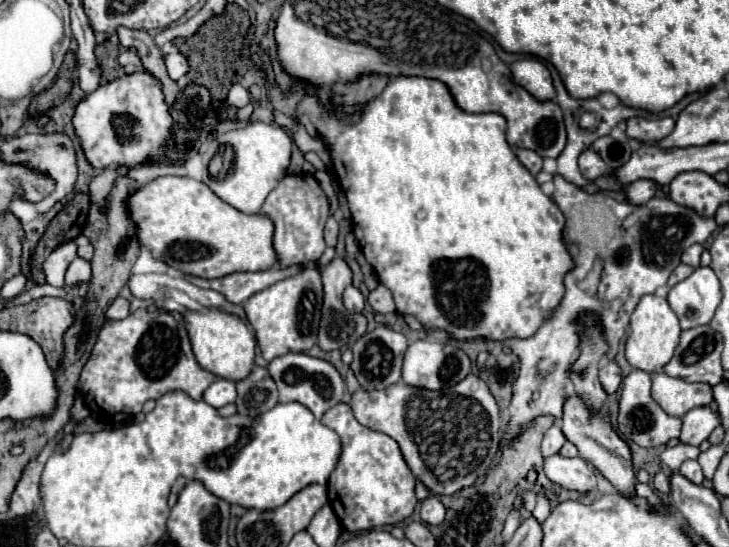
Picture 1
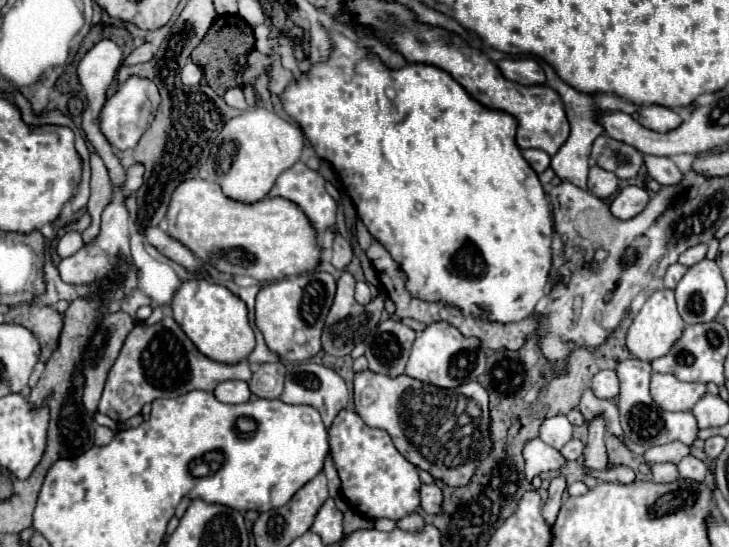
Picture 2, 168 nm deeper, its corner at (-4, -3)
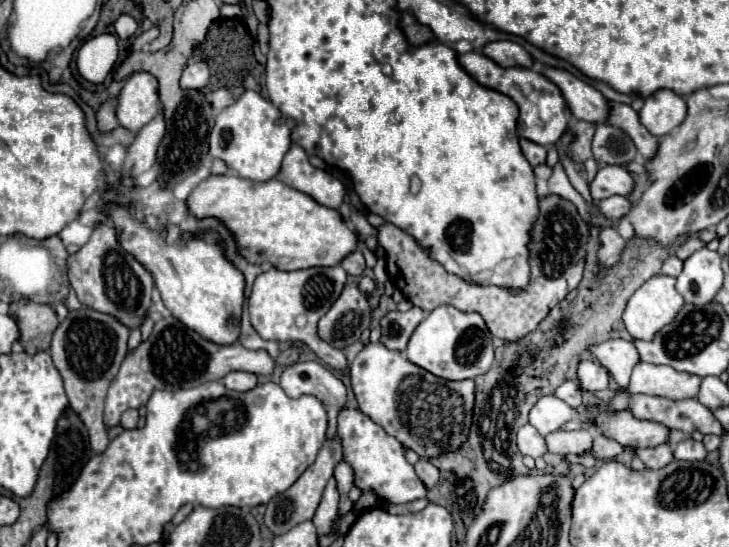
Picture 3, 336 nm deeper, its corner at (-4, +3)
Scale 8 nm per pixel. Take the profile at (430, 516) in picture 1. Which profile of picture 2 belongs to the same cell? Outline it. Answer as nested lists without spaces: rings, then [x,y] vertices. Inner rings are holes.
[[[422,484],[420,486],[420,500],[422,500],[422,508],[428,514],[436,514],[436,512],[440,512],[442,490],[436,484]]]

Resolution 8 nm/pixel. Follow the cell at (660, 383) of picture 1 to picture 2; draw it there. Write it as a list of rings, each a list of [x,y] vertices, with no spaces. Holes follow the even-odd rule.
[[[654,372],[650,380],[650,394],[654,402],[670,412],[680,412],[680,410],[692,410],[696,400],[704,396],[706,384],[700,382],[680,382],[672,374],[660,374]]]

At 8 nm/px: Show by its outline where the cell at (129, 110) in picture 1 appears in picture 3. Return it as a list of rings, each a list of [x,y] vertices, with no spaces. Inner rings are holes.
[[[148,72],[132,74],[116,104],[116,118],[122,128],[138,132],[158,114],[158,80]]]

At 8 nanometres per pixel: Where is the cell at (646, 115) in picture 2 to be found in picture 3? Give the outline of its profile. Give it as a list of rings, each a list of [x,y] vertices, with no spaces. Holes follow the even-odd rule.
[[[658,90],[644,100],[644,106],[638,114],[642,126],[660,138],[682,124],[686,116],[686,102],[670,90]]]

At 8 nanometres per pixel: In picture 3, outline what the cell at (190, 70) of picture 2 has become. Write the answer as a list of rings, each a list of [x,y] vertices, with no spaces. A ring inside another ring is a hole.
[[[190,62],[182,72],[180,86],[188,88],[188,90],[190,88],[204,88],[208,84],[208,78],[210,78],[210,72],[208,72],[206,62]]]

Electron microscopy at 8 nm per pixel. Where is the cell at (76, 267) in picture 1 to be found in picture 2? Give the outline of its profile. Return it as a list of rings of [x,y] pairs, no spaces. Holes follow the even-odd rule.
[[[98,154],[90,156],[90,166],[92,166],[92,196],[88,202],[88,214],[92,218],[92,224],[82,232],[84,242],[92,240],[92,236],[96,236],[96,232],[100,230],[100,212],[104,210],[104,204],[108,204],[108,188],[112,188],[110,178],[108,178],[108,170],[102,162],[102,158]]]

